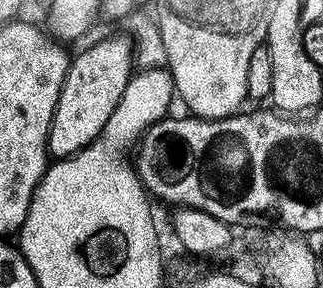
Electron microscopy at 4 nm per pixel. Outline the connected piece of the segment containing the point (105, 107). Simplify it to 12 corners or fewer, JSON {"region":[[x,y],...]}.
{"region":[[125,35],[70,60],[47,139],[54,158],[99,138],[134,67]]}

